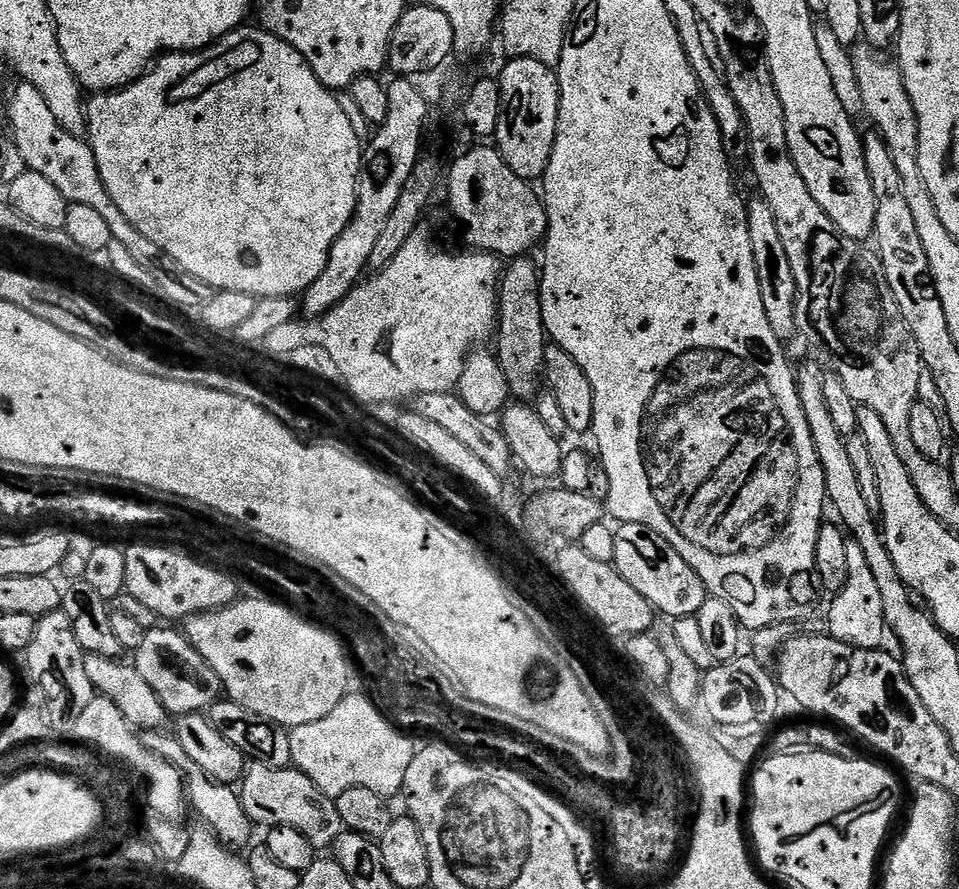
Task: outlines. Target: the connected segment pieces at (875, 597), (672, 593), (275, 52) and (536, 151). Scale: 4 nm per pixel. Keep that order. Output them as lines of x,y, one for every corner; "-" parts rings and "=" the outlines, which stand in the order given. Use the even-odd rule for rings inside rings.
849,539
846,546
846,559
850,561
850,574
846,586
831,597
832,605
828,608
827,635
838,642
846,642
862,650
883,649
886,625
882,614
882,594
874,583
874,574
870,574
870,566
866,562
866,553
854,539
=
620,524
615,529
614,558
612,564
642,598
651,602
653,609
667,618
677,616
694,616
698,610
702,610
706,599
706,589
702,578
694,574
690,566
686,566
686,558
662,538
662,534
654,534
641,524
=
241,26
233,32
227,32
221,40
217,40
209,48
202,48
198,52
169,52
161,55
155,61
154,66
149,67
148,71
133,84
127,84
126,87
118,88
115,92
101,92
93,95
86,104
86,115
88,118
86,139
88,145
94,150
94,158
98,158
98,170
102,173
102,182
106,182
106,190
110,190
110,198
114,198
118,210
122,210
122,214
126,214
126,218
130,218
130,223
133,226
138,226
138,230
142,230
142,234
146,234
146,238
150,238
150,242
154,242
154,246
158,246
160,251
173,264
182,266
182,270
190,270
190,274
194,274
194,278
206,282
213,290
241,292
257,298
278,298
279,296
296,298
312,285
314,278
318,278
318,274
322,274
322,270
326,270
326,262
330,258
330,250
334,246
338,234
342,234
342,230
346,230
346,226
354,214
356,209
356,181
360,179
362,141
358,138
358,135
354,134
354,129
350,126
350,121
346,118
345,111
338,104
337,93
333,89
322,86
322,82
318,82
318,78
314,74
312,67
306,62
306,58
302,58
302,54
298,54
298,50
294,50
294,46
282,42
277,36
264,31
263,28
259,26
248,27
=
518,56
507,62
509,64
498,75
502,115
498,118
494,146
502,154
506,166
514,170
514,174
523,180
536,182
543,177
554,150
560,113
560,83
553,69
534,58

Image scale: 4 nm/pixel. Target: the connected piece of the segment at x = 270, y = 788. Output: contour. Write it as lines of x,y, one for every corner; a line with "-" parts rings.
259,762
249,763
239,785
238,795
253,825
264,824
268,828
294,826
298,834
306,834
317,850
331,849
336,839
346,831
335,799
322,794
322,790
310,782
308,775
295,766
275,768

